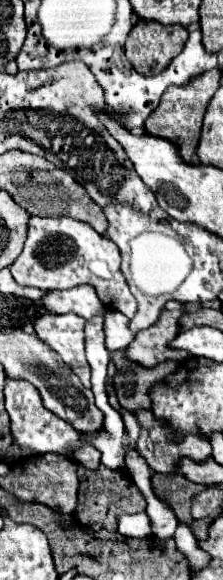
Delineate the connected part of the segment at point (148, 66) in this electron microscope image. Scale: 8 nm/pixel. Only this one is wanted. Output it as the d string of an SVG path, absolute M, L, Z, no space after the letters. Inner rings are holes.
M138 20L126 40L126 58L146 76L162 72L166 62L178 56L188 40L182 26L164 26L154 20Z

